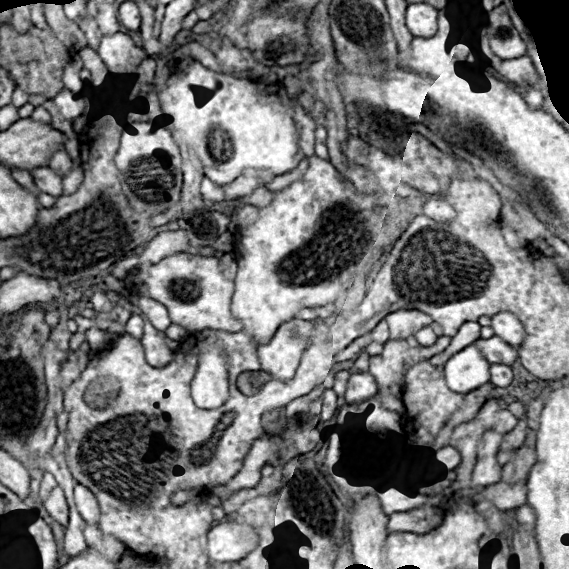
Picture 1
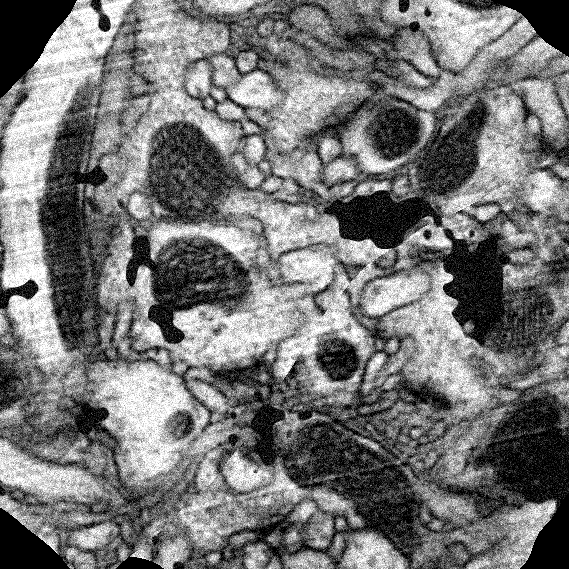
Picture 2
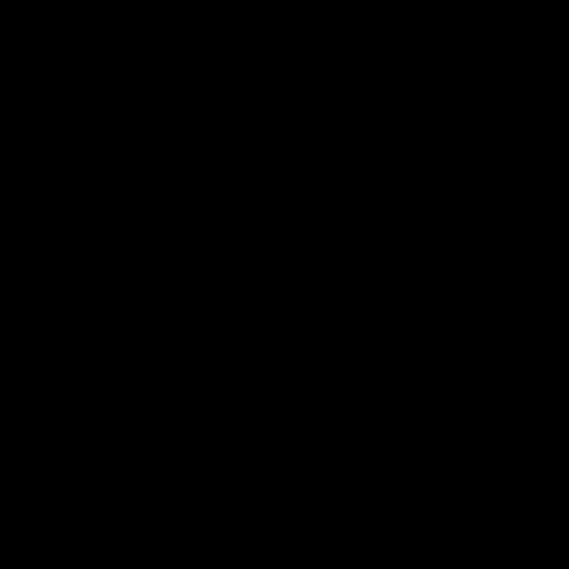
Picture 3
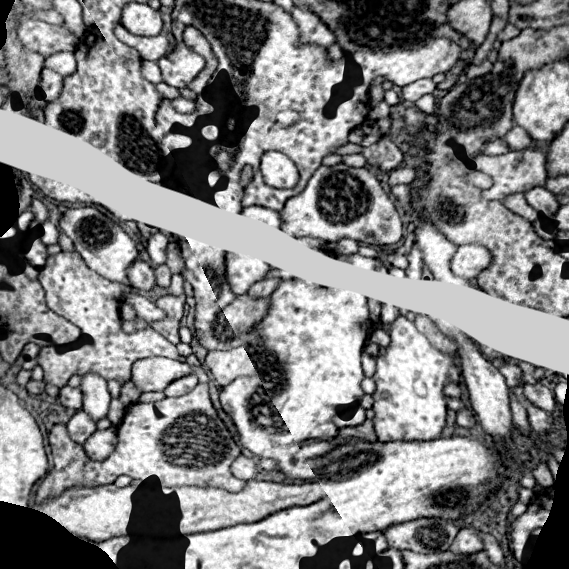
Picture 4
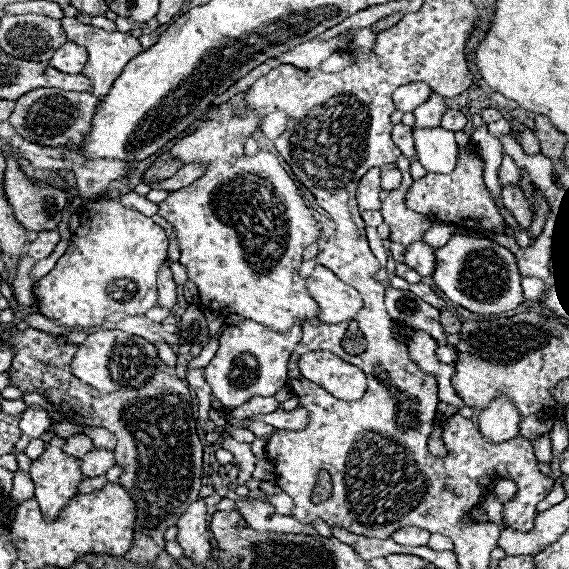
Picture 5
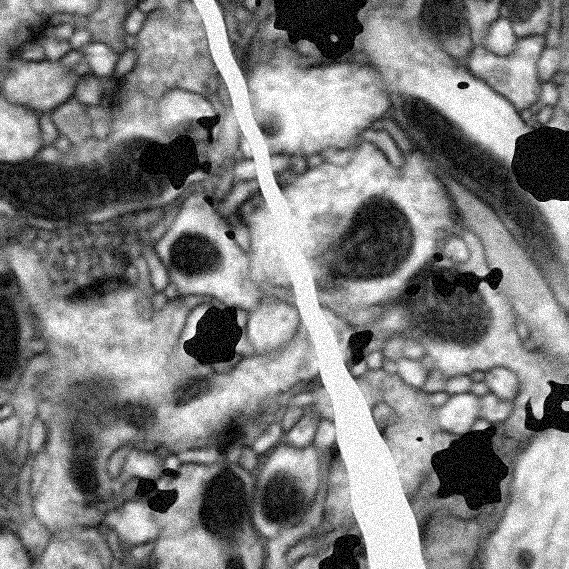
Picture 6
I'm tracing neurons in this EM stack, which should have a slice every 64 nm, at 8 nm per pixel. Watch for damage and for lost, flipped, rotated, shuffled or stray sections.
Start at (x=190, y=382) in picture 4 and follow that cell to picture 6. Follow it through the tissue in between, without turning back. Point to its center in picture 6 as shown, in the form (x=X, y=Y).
(x=396, y=347)

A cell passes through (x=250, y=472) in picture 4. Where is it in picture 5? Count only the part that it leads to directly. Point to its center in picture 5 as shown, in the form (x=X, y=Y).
(x=276, y=123)

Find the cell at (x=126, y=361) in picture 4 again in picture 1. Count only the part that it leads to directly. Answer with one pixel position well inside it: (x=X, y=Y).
(x=428, y=404)

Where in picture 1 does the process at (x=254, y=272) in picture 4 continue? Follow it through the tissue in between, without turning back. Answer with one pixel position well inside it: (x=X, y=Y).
(x=279, y=359)

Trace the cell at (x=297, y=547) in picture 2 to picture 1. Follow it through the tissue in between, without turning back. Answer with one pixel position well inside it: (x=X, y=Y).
(x=60, y=164)

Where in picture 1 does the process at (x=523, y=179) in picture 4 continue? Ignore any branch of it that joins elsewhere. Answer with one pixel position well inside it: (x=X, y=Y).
(x=45, y=182)

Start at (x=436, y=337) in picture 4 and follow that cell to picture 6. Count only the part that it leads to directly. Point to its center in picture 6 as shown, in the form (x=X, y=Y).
(x=229, y=137)

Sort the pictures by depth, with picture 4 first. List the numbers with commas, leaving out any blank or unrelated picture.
4, 6, 2, 5, 1

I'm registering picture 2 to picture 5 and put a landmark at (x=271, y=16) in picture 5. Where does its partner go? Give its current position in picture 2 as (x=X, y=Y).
(x=53, y=141)

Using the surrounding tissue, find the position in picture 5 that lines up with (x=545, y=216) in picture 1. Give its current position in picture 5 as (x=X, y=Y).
(x=318, y=25)

